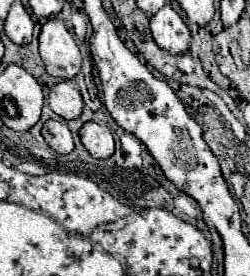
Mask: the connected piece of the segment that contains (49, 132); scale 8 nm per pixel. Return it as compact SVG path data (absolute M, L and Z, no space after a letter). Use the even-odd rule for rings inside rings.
M47 121L43 125L43 137L51 149L57 153L71 153L73 151L73 137L67 129L65 121Z

